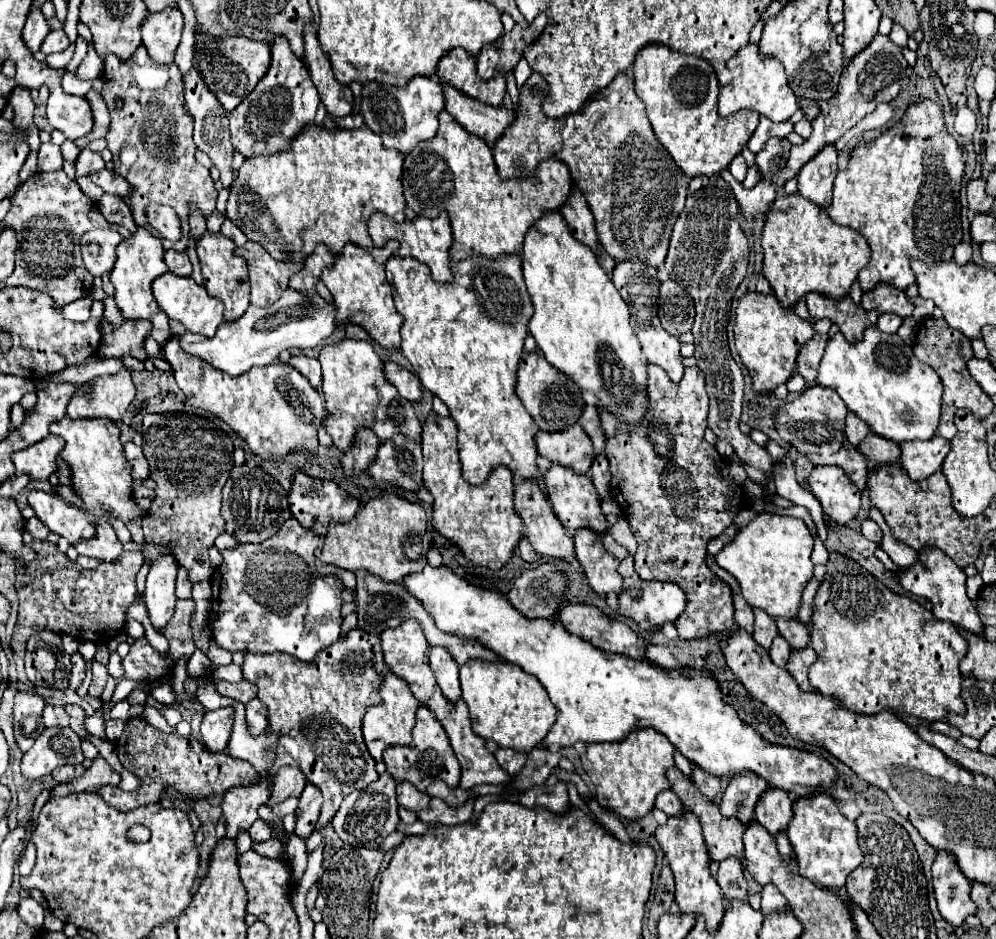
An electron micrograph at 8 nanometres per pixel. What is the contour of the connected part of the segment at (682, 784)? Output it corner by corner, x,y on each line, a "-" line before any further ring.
676,766
666,770
666,778
668,778
674,794
682,800
684,808
692,810
700,818
702,830
704,830
704,840
706,840
708,854
712,856
712,860
724,860
726,856
738,856
742,860
742,848
744,848
744,844
742,844
742,828
744,826
740,824
740,820
736,820
734,816
732,818
722,816
720,808
714,802
710,802
702,792
698,792
698,786
688,776
684,776

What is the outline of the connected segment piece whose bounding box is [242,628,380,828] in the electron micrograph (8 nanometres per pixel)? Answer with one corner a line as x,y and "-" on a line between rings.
362,628
350,630
346,636
340,636
332,646
318,652
314,662
302,662
294,656
286,656
282,652
274,652
268,656
244,654
242,666
244,678
258,686
258,698
268,708
270,730
280,732
280,746
298,762
308,782
316,784
324,796
324,806
316,828
322,828
328,820
334,818
342,800
354,792
356,788
370,784
378,778
374,770
374,758
366,752
366,744
362,740
362,712
370,704
378,704
378,684
380,676
372,664
372,646
368,642
368,634

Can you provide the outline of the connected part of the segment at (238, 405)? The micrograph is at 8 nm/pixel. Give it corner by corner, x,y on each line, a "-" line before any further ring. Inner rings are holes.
170,336
166,340
162,354
172,364
174,378
186,394
186,400
230,424
254,454
272,462
282,460
294,450
302,450
308,456
316,454
316,430
326,416
324,396
318,394
318,390
314,390
290,364
276,360
268,366
256,366
244,376
228,376
202,358
182,350
178,336

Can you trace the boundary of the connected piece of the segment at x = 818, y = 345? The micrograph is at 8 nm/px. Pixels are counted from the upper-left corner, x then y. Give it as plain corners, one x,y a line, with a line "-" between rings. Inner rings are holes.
828,318
816,320
814,322
814,336
798,352
796,366
798,366
798,372
806,378
808,386
814,384
814,378
818,374
818,366
820,366
820,360
822,360
822,354
824,354
824,346
826,346
826,340
828,340
830,326
832,326
832,322

